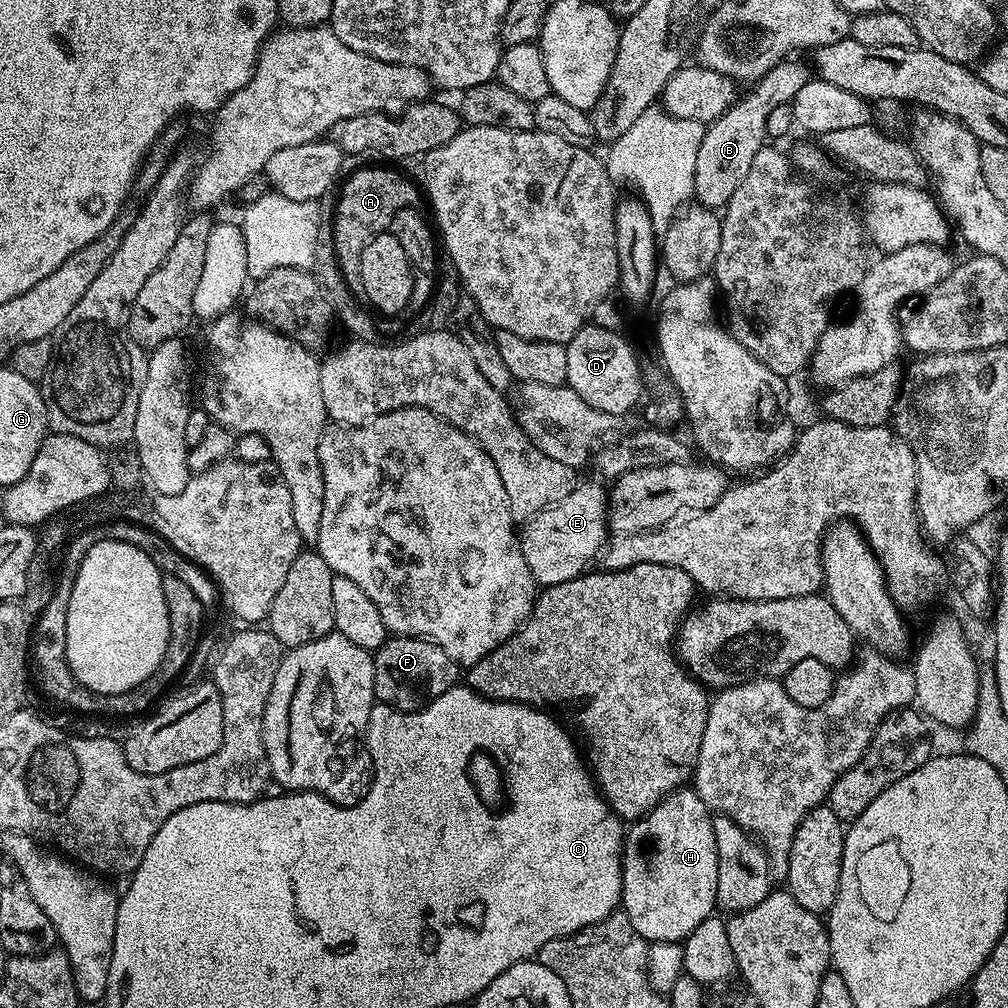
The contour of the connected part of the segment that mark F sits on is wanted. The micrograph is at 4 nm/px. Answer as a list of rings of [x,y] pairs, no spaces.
[[[397,636],[384,641],[384,645],[376,649],[374,662],[374,690],[379,703],[388,704],[393,710],[410,712],[417,707],[416,688],[426,684],[437,684],[437,689],[453,687],[457,683],[458,665],[452,661],[432,640],[424,640],[421,636]]]

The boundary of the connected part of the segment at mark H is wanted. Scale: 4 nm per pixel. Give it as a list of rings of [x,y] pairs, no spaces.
[[[685,786],[664,797],[641,820],[627,829],[624,855],[620,858],[622,878],[622,911],[630,918],[630,926],[643,940],[653,944],[680,944],[707,916],[717,911],[718,846],[714,846],[713,813],[691,787]]]

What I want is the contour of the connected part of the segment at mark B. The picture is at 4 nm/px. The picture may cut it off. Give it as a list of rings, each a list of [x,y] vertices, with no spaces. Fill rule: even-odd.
[[[796,58],[779,60],[773,68],[747,89],[736,103],[724,112],[717,120],[704,129],[702,146],[698,146],[698,162],[694,162],[694,196],[705,208],[723,209],[730,202],[734,190],[746,178],[750,165],[754,163],[754,154],[766,147],[769,139],[766,130],[766,117],[774,111],[774,106],[791,104],[792,99],[806,86],[810,78],[807,63]]]

